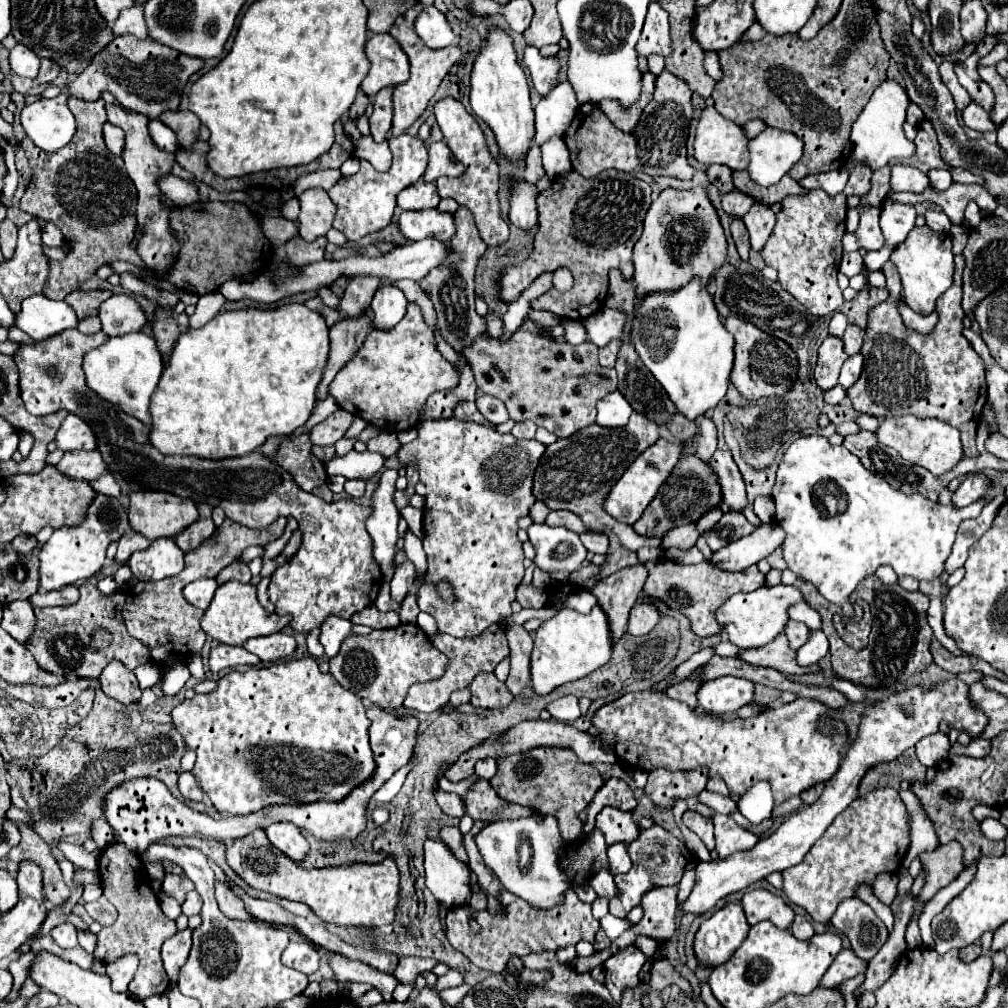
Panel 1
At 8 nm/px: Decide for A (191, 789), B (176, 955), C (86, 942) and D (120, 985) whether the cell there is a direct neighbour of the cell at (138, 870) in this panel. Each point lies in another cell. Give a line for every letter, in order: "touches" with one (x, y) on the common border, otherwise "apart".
A: apart
B: touches (162, 959)
C: touches (95, 944)
D: touches (134, 969)

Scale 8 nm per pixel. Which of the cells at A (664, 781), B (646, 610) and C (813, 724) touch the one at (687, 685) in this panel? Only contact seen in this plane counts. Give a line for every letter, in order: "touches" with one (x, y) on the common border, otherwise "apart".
A: apart
B: apart
C: touches (679, 701)

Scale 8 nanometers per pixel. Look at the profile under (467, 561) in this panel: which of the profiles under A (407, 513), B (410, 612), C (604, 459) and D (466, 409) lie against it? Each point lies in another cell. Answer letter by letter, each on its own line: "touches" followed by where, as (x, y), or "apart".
A: touches (422, 524)
B: touches (416, 601)
C: touches (534, 475)
D: touches (475, 422)

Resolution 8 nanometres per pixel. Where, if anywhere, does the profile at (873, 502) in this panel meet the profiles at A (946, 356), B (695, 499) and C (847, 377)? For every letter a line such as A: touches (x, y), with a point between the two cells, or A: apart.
A: apart
B: apart
C: apart

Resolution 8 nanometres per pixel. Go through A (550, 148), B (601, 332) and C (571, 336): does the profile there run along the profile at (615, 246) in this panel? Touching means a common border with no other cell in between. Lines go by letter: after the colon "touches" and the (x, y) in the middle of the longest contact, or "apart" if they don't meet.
A: touches (563, 176)
B: touches (593, 312)
C: touches (570, 319)

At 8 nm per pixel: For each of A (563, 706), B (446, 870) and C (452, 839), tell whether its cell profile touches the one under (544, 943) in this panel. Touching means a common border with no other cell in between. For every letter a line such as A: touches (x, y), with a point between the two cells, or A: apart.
A: apart
B: touches (459, 905)
C: apart

